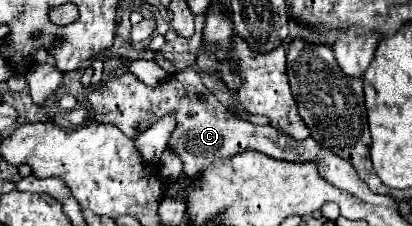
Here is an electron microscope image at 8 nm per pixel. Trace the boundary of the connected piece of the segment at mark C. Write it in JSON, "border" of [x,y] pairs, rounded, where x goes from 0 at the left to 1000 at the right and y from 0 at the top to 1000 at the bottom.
{"border":[[[461,292],[422,319],[413,354],[398,354],[398,372],[388,372],[379,389],[345,372],[325,327],[296,327],[296,336],[267,345],[257,372],[238,381],[233,398],[223,398],[214,416],[214,451],[218,451],[228,540],[277,549],[320,619],[340,584],[364,566],[393,513],[422,513],[427,566],[413,602],[408,655],[417,655],[422,681],[437,690],[451,779],[476,779],[485,752],[495,752],[529,699],[558,699],[592,664],[621,664],[621,673],[636,673],[670,708],[767,717],[772,770],[782,770],[782,788],[796,796],[806,823],[816,823],[835,850],[850,850],[893,903],[961,920],[961,885],[951,867],[903,858],[898,832],[888,823],[888,805],[879,805],[864,779],[864,761],[845,708],[830,708],[811,673],[782,655],[762,611],[714,619],[709,602],[694,602],[660,558],[621,558],[612,540],[558,513],[549,469],[539,469],[524,442],[524,425],[495,381],[485,327]]]}

